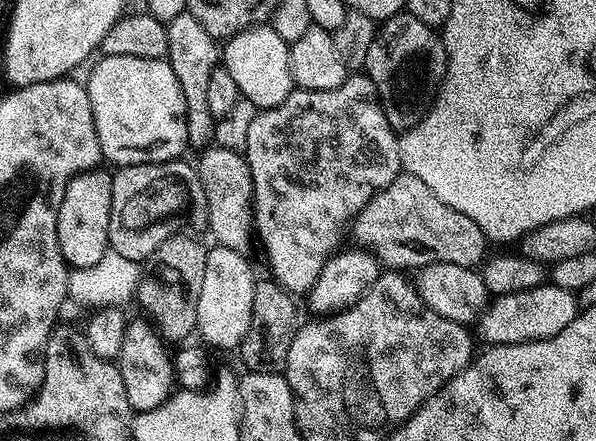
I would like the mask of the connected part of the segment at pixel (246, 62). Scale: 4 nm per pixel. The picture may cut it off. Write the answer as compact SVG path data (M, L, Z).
M271 24L253 25L227 38L222 45L222 68L230 71L234 83L238 83L241 97L250 99L257 110L278 107L282 99L286 99L294 88L290 75L289 42L274 31Z

